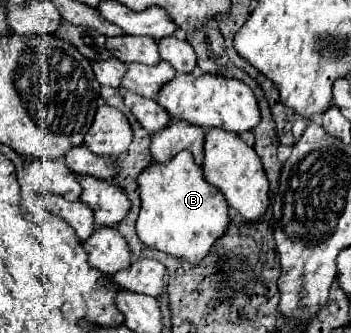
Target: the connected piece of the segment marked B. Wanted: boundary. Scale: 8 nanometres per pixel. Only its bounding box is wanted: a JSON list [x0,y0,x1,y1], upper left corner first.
[137,150,229,264]

